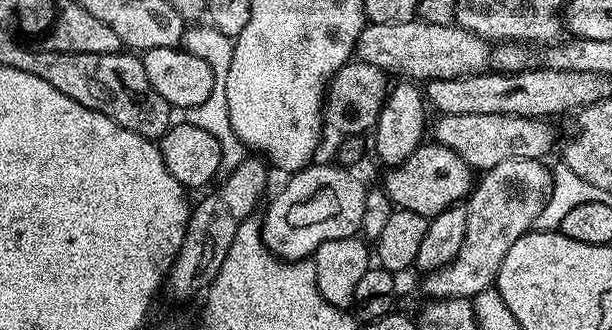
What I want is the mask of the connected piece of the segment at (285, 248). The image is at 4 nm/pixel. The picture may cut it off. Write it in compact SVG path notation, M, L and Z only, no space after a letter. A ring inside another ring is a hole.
M316 165L295 171L262 217L260 234L270 253L278 258L308 260L326 240L342 240L361 233L366 186L343 165Z

